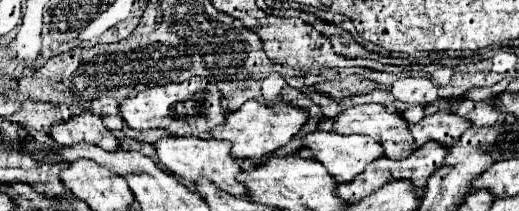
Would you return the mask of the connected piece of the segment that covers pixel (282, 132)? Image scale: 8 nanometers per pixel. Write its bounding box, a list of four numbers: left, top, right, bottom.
[212,100,308,160]

